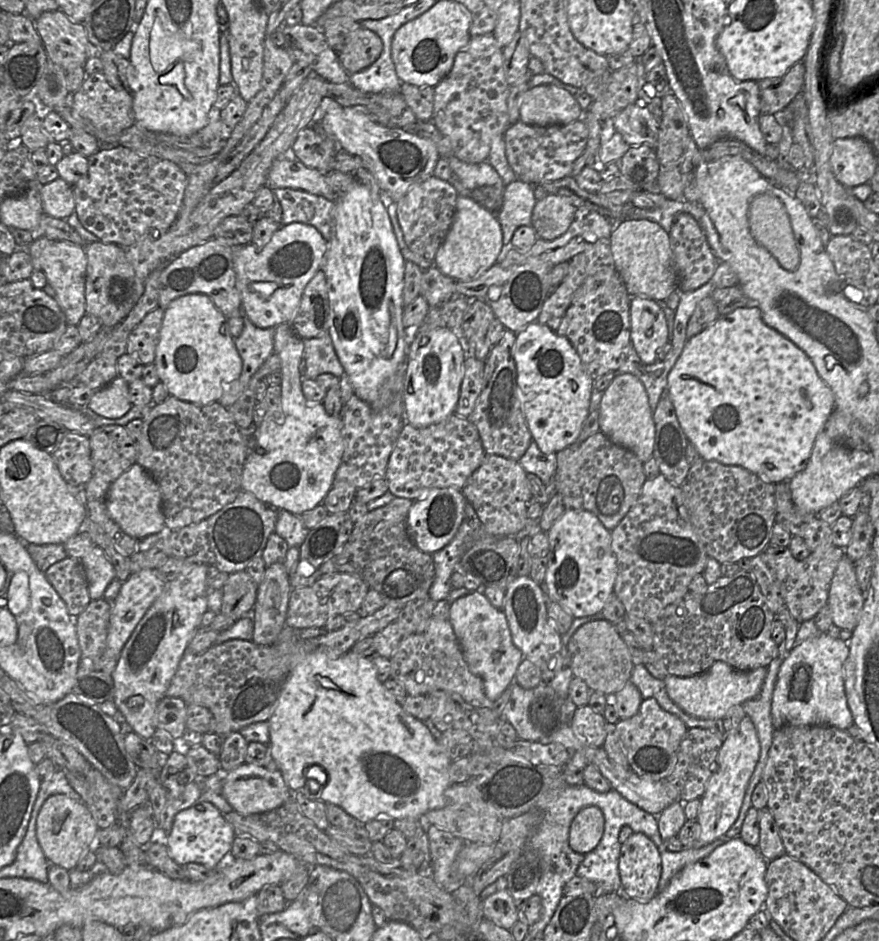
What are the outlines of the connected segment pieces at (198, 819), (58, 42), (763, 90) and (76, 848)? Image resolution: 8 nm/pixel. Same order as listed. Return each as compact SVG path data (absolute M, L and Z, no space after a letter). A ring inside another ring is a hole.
M198 800L175 816L166 845L170 857L181 866L198 863L207 868L215 868L230 853L235 837L232 826L225 820L222 812L212 803Z
M61 10L42 13L34 20L34 25L48 58L64 70L69 66L83 66L92 55L93 46L88 41L83 24L73 22Z
M799 62L782 77L758 81L761 113L774 115L785 109L802 92L804 72L804 63Z
M64 794L51 795L41 807L37 822L36 836L50 864L72 870L91 849L91 844L99 827L84 802L79 802Z

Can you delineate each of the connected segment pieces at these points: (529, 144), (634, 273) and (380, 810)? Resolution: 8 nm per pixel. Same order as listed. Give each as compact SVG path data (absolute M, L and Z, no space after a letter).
M521 120L504 133L507 160L519 180L541 184L570 176L574 162L586 148L589 130L581 120L564 125L537 126Z
M625 219L613 221L613 231L610 236L611 251L615 267L630 296L643 296L655 301L665 300L678 289L678 275L671 249L668 233L656 222L648 219Z
M323 651L295 653L292 656L292 672L285 684L274 711L268 720L270 735L270 754L278 766L288 788L292 792L301 791L305 797L313 795L306 787L307 772L312 766L320 766L327 775L323 784L320 801L339 806L361 823L367 823L379 817L389 817L393 820L403 818L421 818L426 812L441 809L445 806L445 790L451 785L449 766L452 760L446 754L439 742L432 736L423 721L416 719L404 711L401 704L386 690L377 678L377 670L368 657L359 656L351 651L338 657L330 657Z

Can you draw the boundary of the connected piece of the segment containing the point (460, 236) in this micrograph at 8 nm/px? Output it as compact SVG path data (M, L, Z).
M458 196L451 227L435 255L434 265L456 281L469 281L498 262L502 247L503 233L496 215L471 197Z

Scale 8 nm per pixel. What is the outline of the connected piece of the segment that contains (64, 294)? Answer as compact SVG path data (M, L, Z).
M50 240L41 254L41 271L55 290L55 300L63 311L68 325L76 325L86 314L85 280L87 256L85 247L69 241Z

